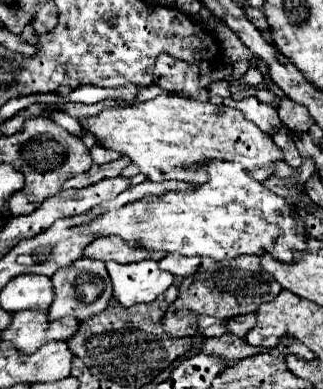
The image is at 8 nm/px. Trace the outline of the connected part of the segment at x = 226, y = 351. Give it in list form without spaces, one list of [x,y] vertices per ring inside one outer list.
[[[225,333],[225,335],[221,335],[221,337],[207,339],[207,345],[201,345],[201,351],[203,351],[203,353],[213,353],[213,355],[217,355],[217,357],[225,357],[225,359],[229,359],[229,361],[239,361],[239,359],[257,355],[257,353],[261,353],[263,349],[249,345],[249,343],[247,343],[245,339],[241,339],[241,337],[235,337],[235,335],[231,335],[231,333]]]

